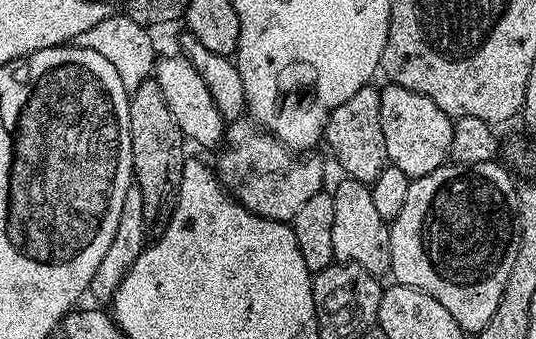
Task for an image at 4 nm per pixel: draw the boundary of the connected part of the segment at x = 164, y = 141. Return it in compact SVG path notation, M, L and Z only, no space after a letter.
M154 80L142 82L136 90L129 94L129 140L131 141L131 169L133 182L141 188L141 201L145 215L145 228L148 235L158 236L163 233L173 216L175 201L179 195L179 185L183 179L183 146L185 139L181 128L177 128L177 120L173 120L173 112L169 112L169 104L165 104L165 96L161 96L161 88Z

